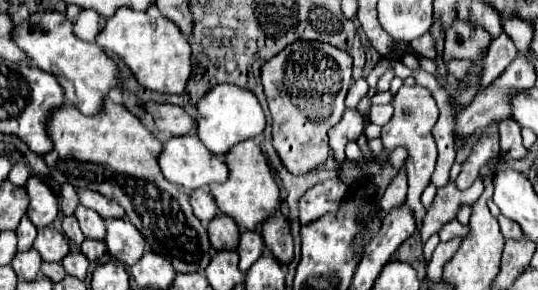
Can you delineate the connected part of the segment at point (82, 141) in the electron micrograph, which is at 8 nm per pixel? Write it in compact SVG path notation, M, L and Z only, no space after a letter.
M106 99L104 105L106 109L98 115L82 115L80 111L76 111L76 107L70 107L66 103L50 115L48 135L54 141L54 149L46 153L44 159L46 159L46 165L50 167L52 177L58 183L70 183L78 189L92 189L116 201L118 205L124 207L130 223L146 237L148 245L156 253L166 257L178 273L190 273L190 271L202 273L208 267L214 255L214 249L210 247L206 227L202 227L198 217L192 213L190 195L186 193L186 189L166 181L158 167L158 151L162 151L162 143L124 105L118 105L110 99Z

